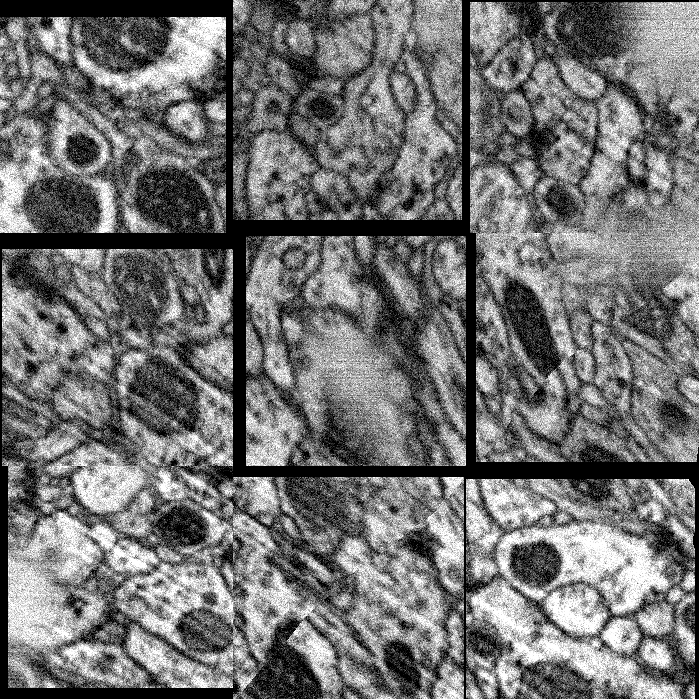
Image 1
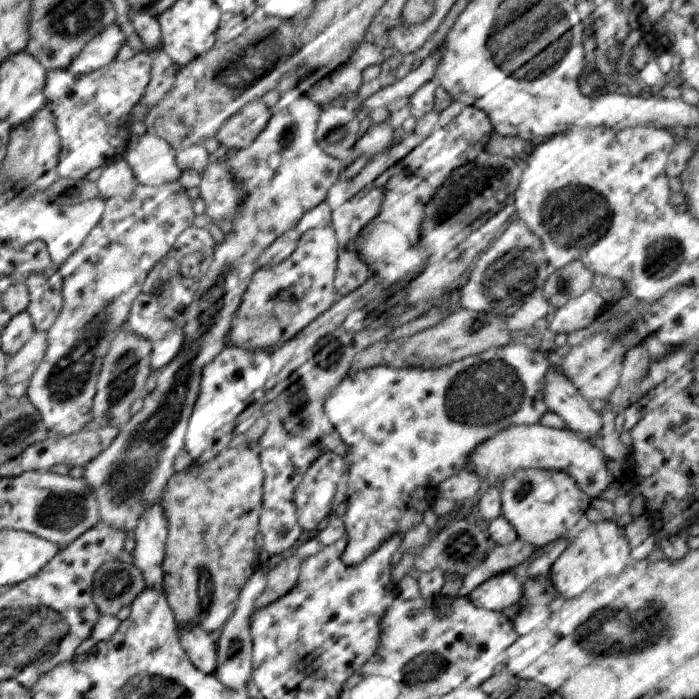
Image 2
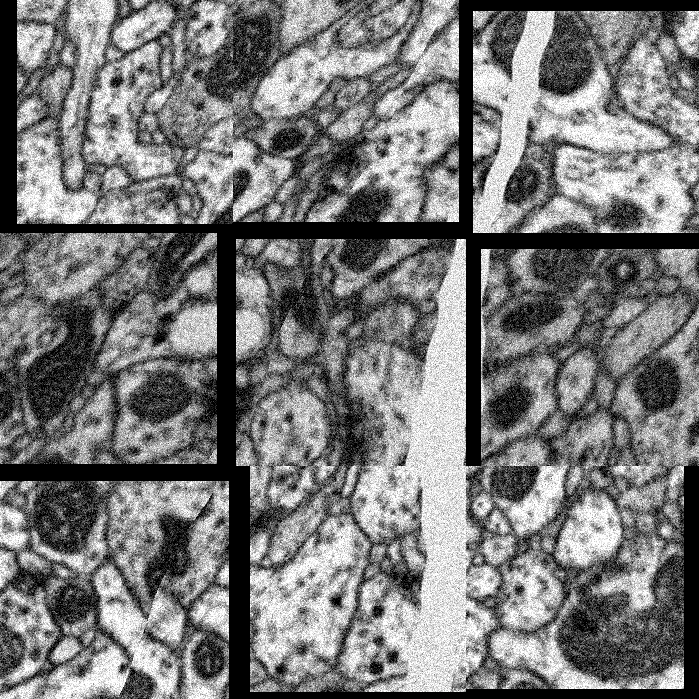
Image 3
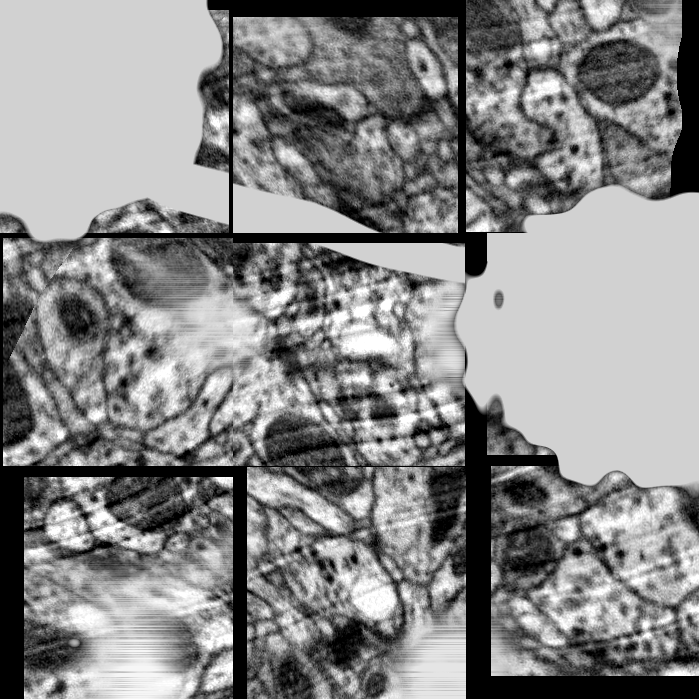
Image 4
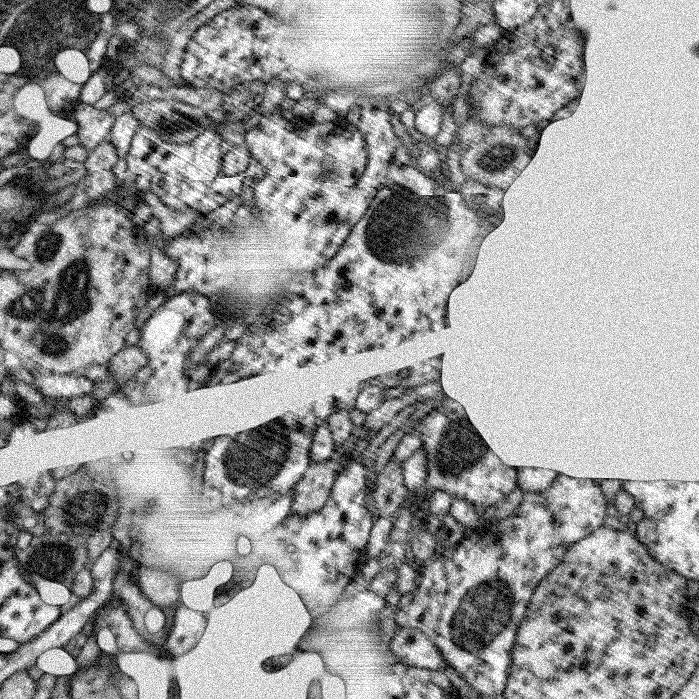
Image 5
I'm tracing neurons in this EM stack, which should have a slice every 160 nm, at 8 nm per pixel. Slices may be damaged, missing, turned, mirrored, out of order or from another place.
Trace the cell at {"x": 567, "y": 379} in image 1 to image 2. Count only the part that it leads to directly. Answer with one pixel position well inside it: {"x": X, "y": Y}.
{"x": 44, "y": 304}

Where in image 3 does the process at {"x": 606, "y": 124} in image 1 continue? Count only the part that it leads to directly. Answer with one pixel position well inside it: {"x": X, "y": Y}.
{"x": 31, "y": 42}

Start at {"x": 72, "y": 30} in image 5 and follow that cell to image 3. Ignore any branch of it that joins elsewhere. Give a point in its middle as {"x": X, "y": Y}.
{"x": 118, "y": 100}

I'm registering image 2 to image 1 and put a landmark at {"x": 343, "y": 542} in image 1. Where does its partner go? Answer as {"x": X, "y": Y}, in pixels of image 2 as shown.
{"x": 284, "y": 525}

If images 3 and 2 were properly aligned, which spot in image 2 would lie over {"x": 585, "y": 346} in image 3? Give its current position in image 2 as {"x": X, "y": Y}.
{"x": 551, "y": 348}

